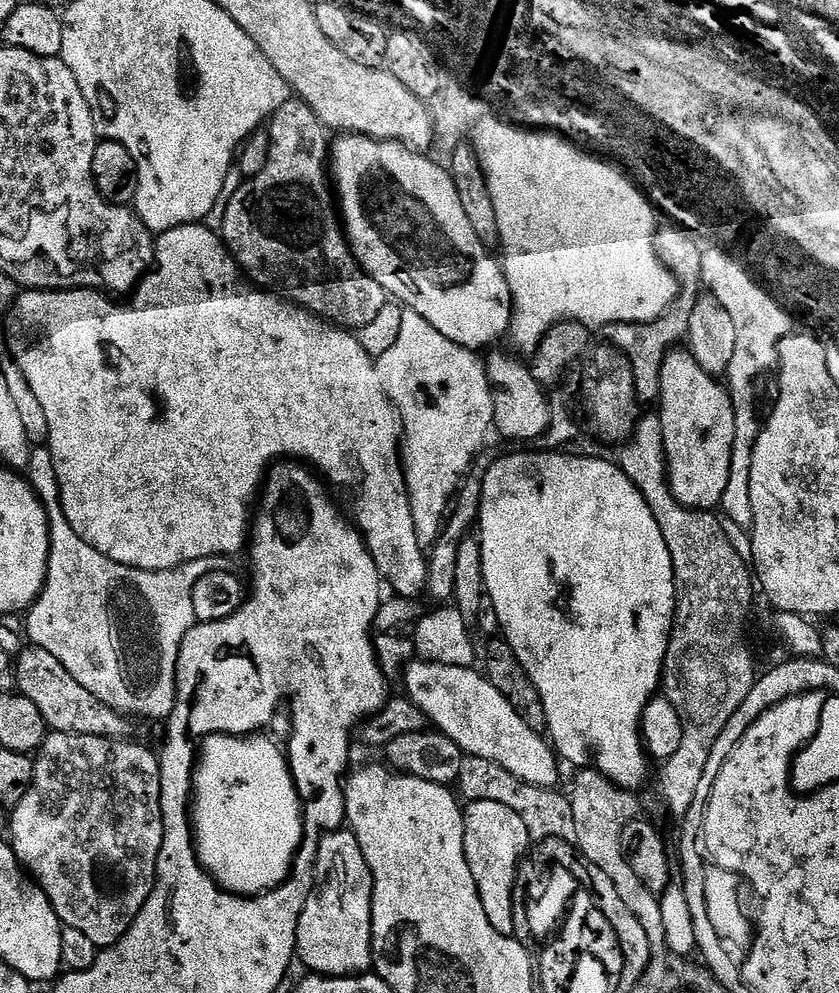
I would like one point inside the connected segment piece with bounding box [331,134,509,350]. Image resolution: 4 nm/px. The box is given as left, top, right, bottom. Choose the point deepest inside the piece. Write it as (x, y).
(402, 243)

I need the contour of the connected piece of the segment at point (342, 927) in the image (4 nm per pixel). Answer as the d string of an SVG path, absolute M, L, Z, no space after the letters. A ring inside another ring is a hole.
M351 830L333 831L323 835L317 846L314 865L315 884L301 912L296 927L298 960L321 976L364 974L373 967L372 959L372 871L362 854L362 846Z

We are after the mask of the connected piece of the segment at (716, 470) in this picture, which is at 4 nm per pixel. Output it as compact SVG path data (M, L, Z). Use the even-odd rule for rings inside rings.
M673 350L664 359L658 387L658 415L668 466L668 486L672 497L684 508L710 510L721 505L731 470L735 416L729 393L713 377L703 372L688 350Z

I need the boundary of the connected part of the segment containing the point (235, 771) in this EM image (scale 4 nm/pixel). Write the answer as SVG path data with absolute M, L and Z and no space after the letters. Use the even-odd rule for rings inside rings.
M230 738L212 740L204 748L204 764L200 764L200 780L196 780L196 828L200 828L200 852L224 884L232 884L240 892L256 892L256 888L268 888L284 876L284 864L288 864L296 836L300 836L300 820L296 820L296 796L292 796L284 760L276 756L272 744L264 744L264 740L236 744L236 738Z

